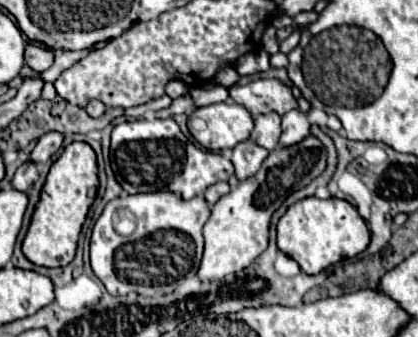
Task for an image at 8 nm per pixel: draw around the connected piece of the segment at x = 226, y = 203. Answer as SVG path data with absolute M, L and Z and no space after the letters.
M311 135L293 147L273 149L253 177L241 181L235 191L229 191L213 205L211 217L203 227L205 251L197 277L201 281L223 279L231 273L249 267L253 259L267 249L269 219L275 213L275 209L281 207L285 197L291 195L291 191L309 185L309 181L315 179L323 169L325 169L325 149L321 141Z

